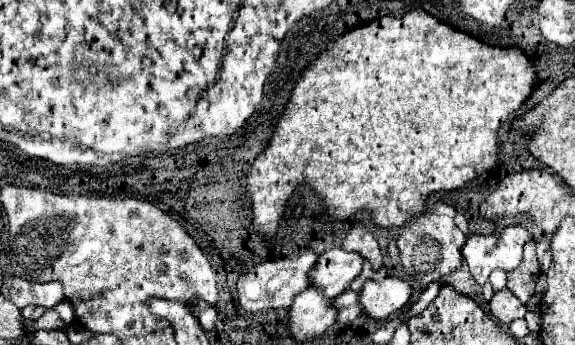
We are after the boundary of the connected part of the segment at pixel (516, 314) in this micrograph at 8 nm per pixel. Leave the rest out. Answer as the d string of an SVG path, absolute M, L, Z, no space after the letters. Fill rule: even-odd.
M508 289L496 293L488 305L490 313L504 325L510 325L514 319L522 319L526 315L526 307Z

